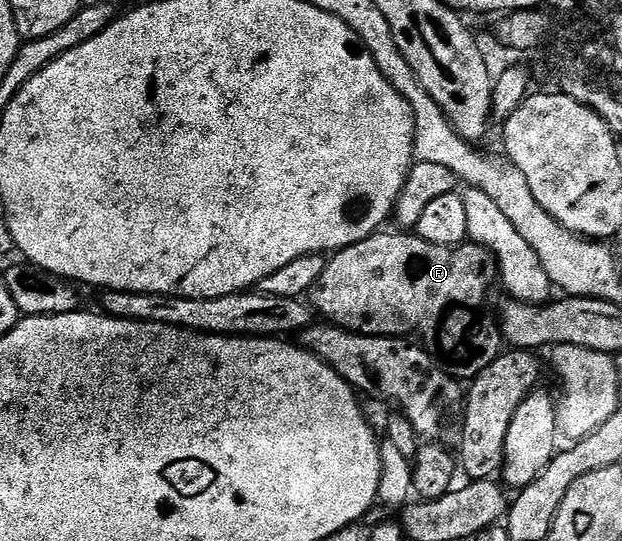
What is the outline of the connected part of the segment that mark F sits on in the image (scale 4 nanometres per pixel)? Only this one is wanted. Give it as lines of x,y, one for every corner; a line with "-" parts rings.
371,233
367,238
359,239
353,245
341,248
328,258
325,270
321,272
321,277
311,287
309,292
309,302
316,314
326,322
333,323
337,327
343,327
347,331
355,331
359,335
385,335
388,337
415,337
420,335
422,346
429,352
431,358
446,369
452,379
460,381
470,381
476,379
497,357
505,350
505,340
503,329
498,318
495,319
487,312
487,294
491,291
491,282
497,279
497,264
494,255
487,251
481,244
473,242
458,243
456,247
446,247
445,245
433,245
425,241
417,233
399,233
403,235
383,235
384,233

